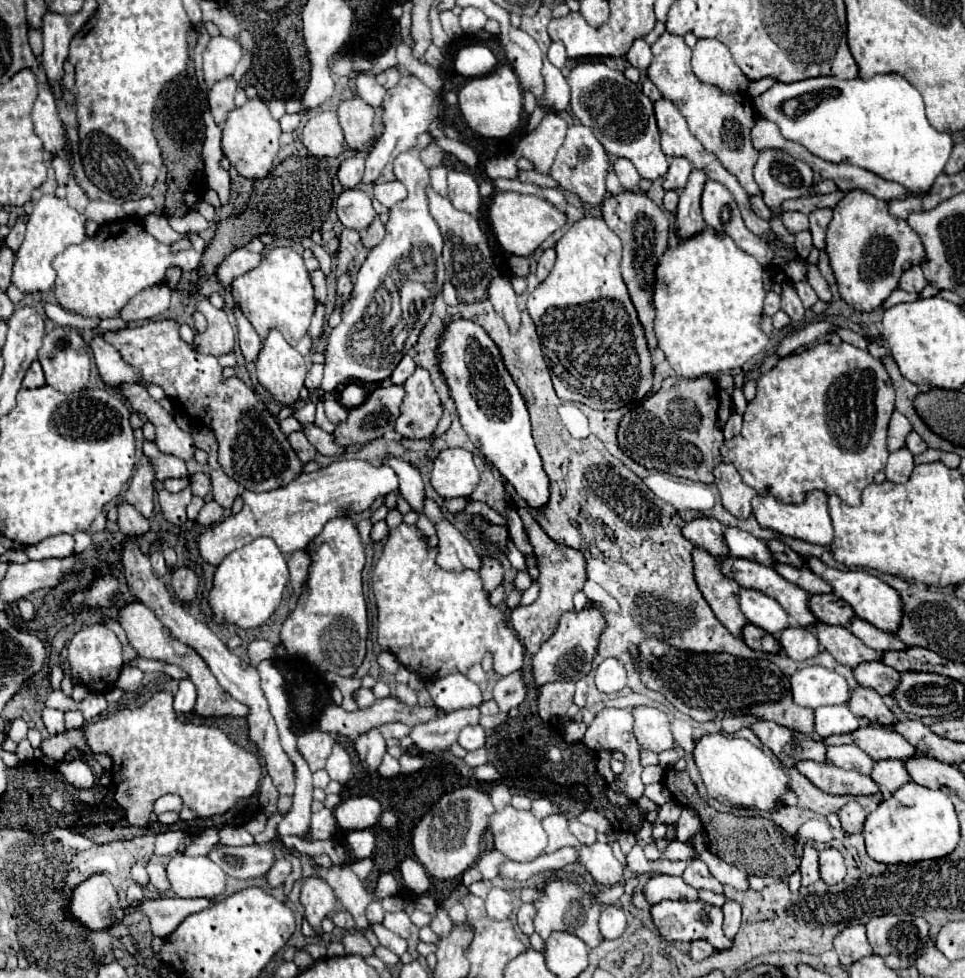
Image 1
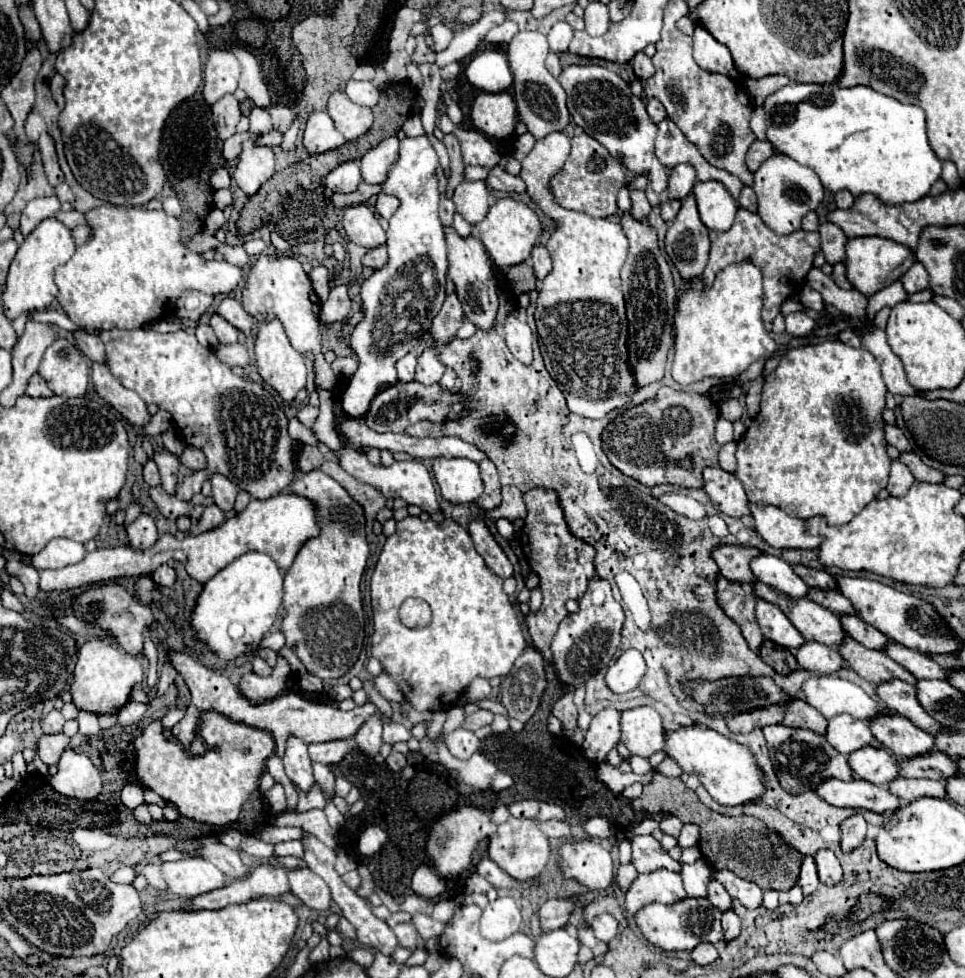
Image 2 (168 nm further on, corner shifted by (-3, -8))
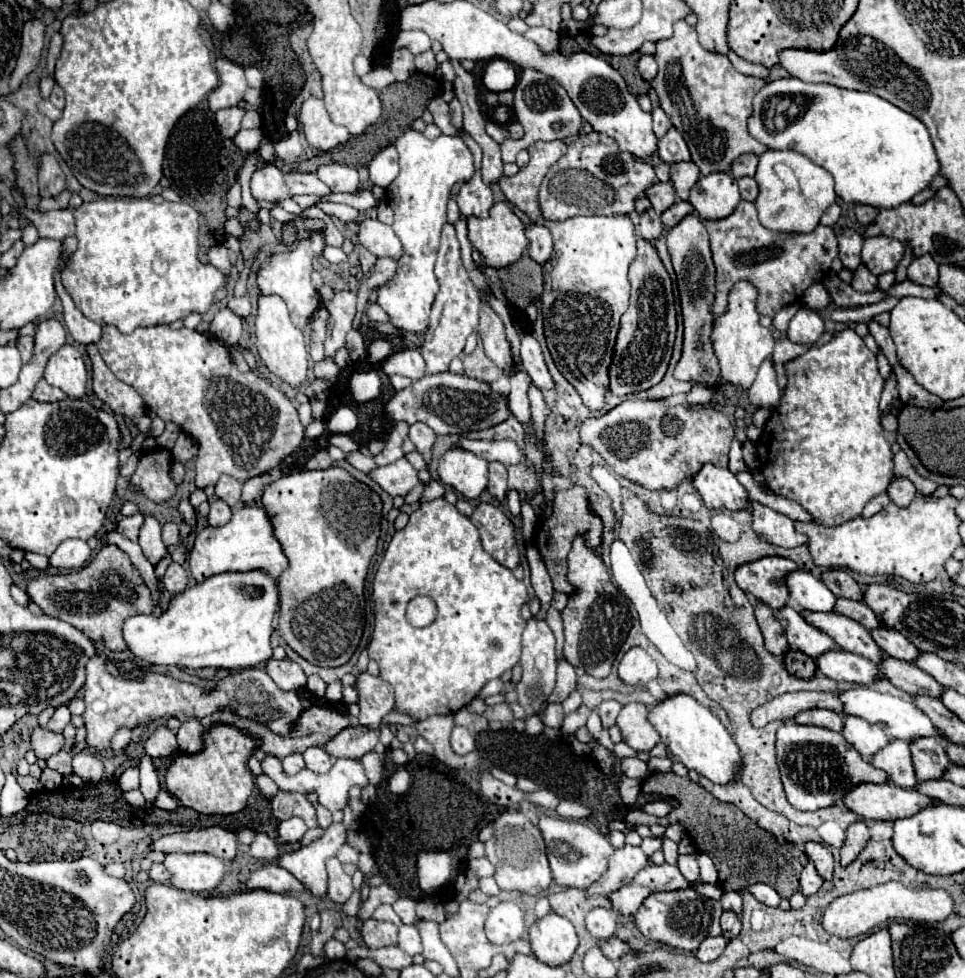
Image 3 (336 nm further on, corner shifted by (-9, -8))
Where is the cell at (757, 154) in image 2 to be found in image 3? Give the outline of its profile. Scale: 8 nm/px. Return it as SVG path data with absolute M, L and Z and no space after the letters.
M746 153L746 155L740 155L734 163L732 163L732 169L730 173L740 179L740 177L754 177L756 173L756 163L758 163L758 157L752 155L752 153Z

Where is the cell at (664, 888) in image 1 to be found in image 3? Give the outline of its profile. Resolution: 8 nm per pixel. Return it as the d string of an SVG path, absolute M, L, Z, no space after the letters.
M652 865L642 869L632 883L624 885L622 889L610 893L610 903L612 909L616 909L622 915L634 915L640 907L640 903L656 893L656 891L676 891L676 889L686 889L688 883L684 875L678 871L674 865Z

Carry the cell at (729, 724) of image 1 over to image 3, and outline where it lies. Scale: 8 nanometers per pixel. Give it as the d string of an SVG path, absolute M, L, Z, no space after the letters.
M798 691L798 693L788 693L780 695L760 707L756 707L750 715L754 727L764 727L766 723L774 719L792 719L796 713L806 711L806 709L816 709L824 707L830 711L836 711L838 715L844 717L842 711L842 701L838 693L812 693L812 691Z

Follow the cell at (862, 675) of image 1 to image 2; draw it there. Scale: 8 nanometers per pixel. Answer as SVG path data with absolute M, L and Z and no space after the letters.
M892 679L892 681L884 681L876 687L876 695L896 713L904 715L906 719L910 719L914 725L918 725L920 729L928 731L928 733L938 733L940 725L926 715L926 711L922 711L918 699L916 699L916 691L914 685L900 681L900 679Z

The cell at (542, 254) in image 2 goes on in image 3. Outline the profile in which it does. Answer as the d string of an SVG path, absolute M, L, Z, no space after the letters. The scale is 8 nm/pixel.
M528 225L526 227L526 237L530 241L528 243L530 257L536 263L544 265L552 255L552 235L550 235L550 231L542 225Z

